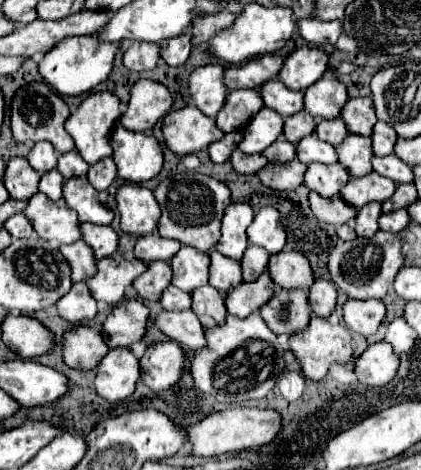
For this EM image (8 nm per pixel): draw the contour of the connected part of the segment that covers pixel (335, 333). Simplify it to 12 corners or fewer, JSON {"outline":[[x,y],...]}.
{"outline":[[312,315],[288,337],[302,373],[312,381],[330,363],[354,353],[348,329]]}

